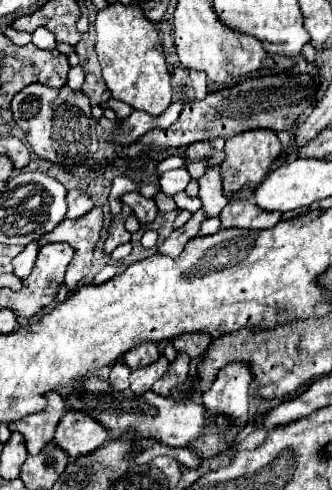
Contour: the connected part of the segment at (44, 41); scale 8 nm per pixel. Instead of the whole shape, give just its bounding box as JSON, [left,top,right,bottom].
[31,28,57,50]

